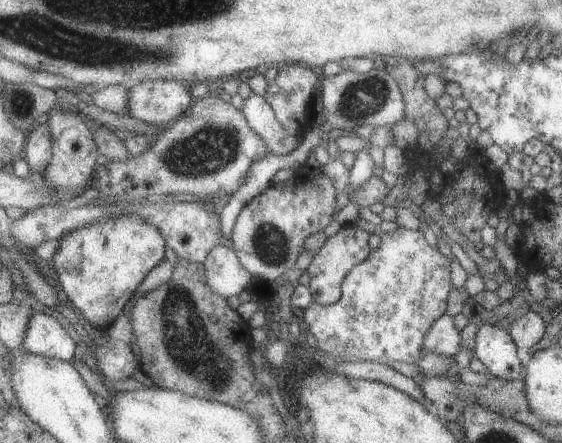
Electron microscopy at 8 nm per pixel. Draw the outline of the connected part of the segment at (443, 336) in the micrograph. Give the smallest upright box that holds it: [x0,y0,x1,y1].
[421,313,461,357]

